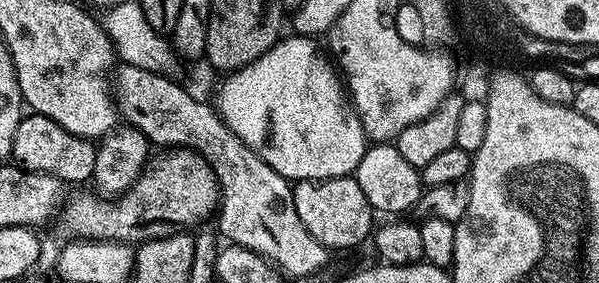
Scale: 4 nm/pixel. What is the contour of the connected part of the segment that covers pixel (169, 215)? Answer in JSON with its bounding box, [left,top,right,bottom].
[61,148,220,244]

